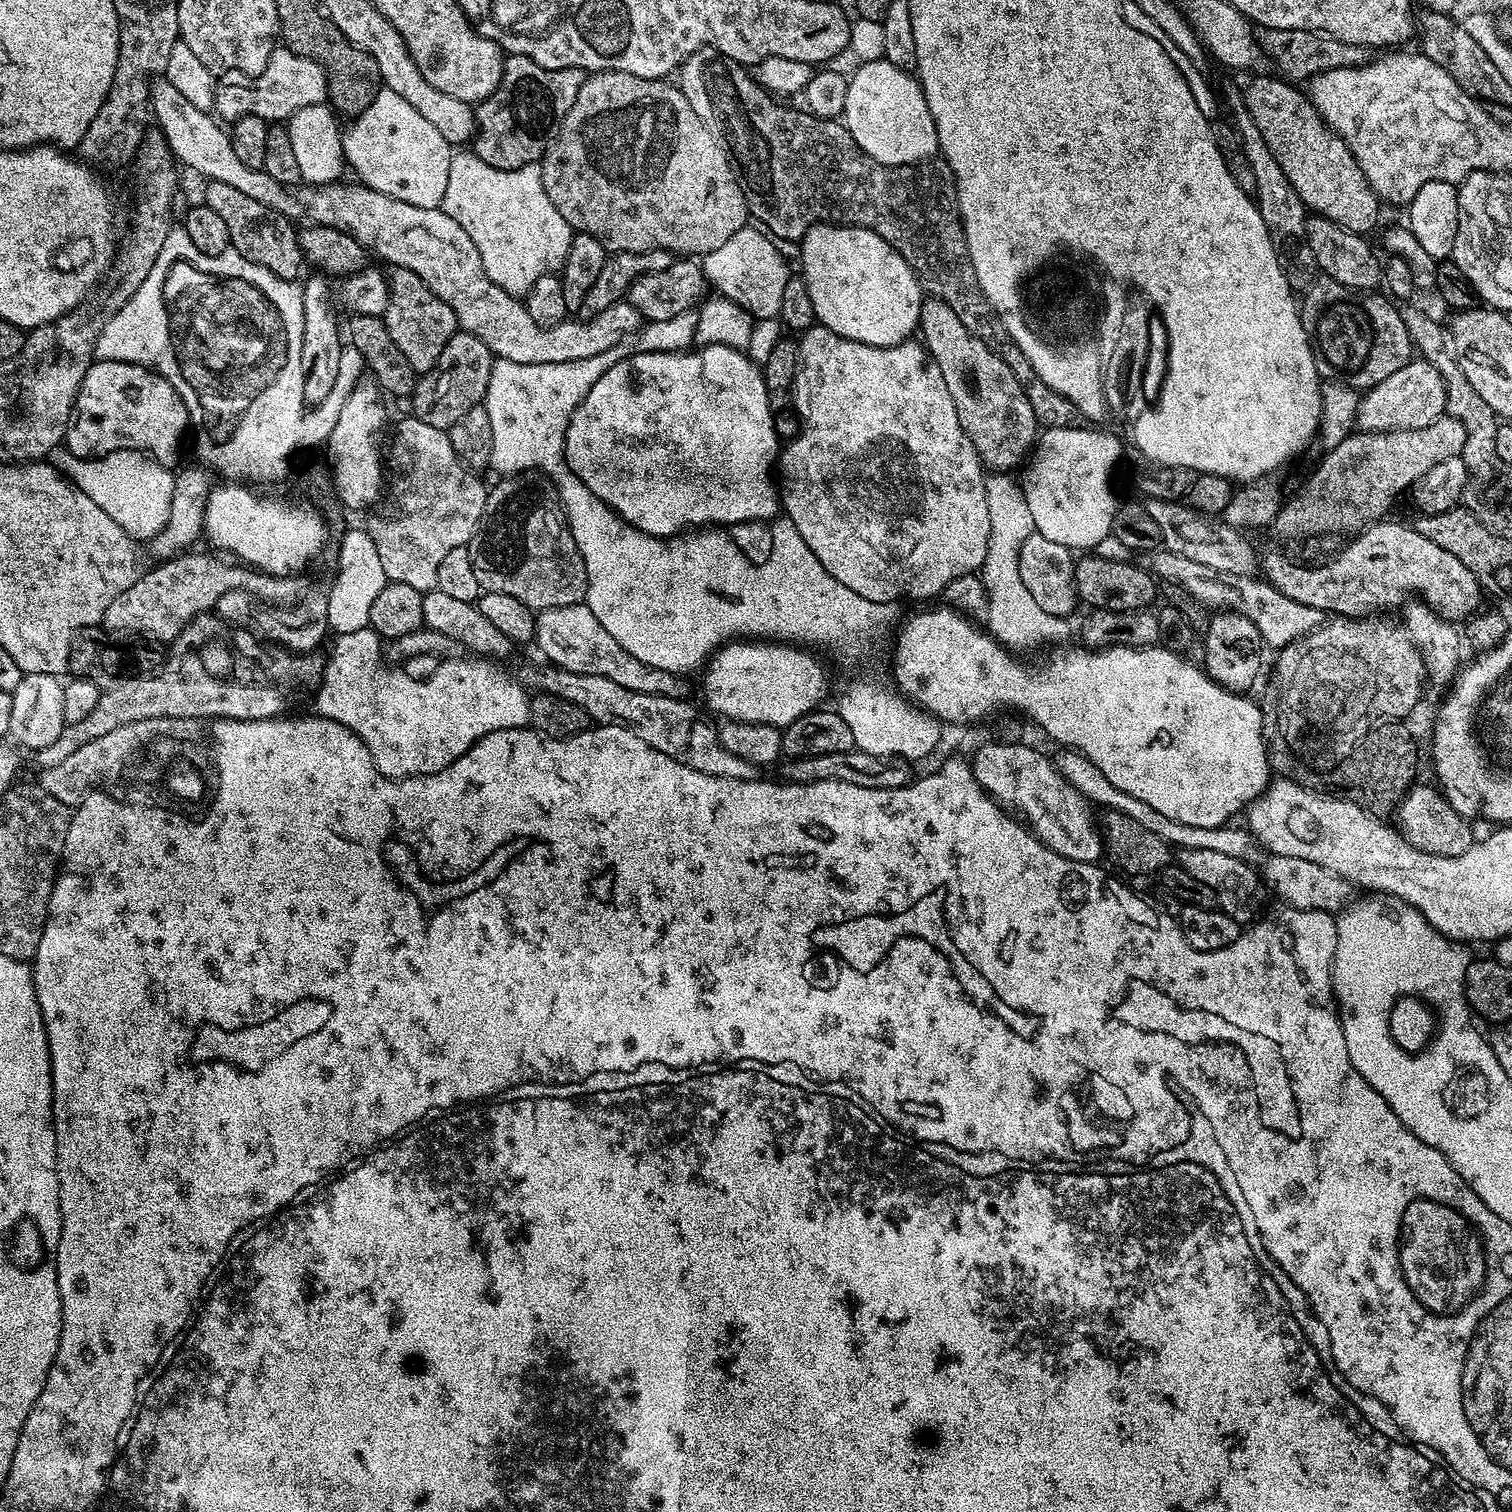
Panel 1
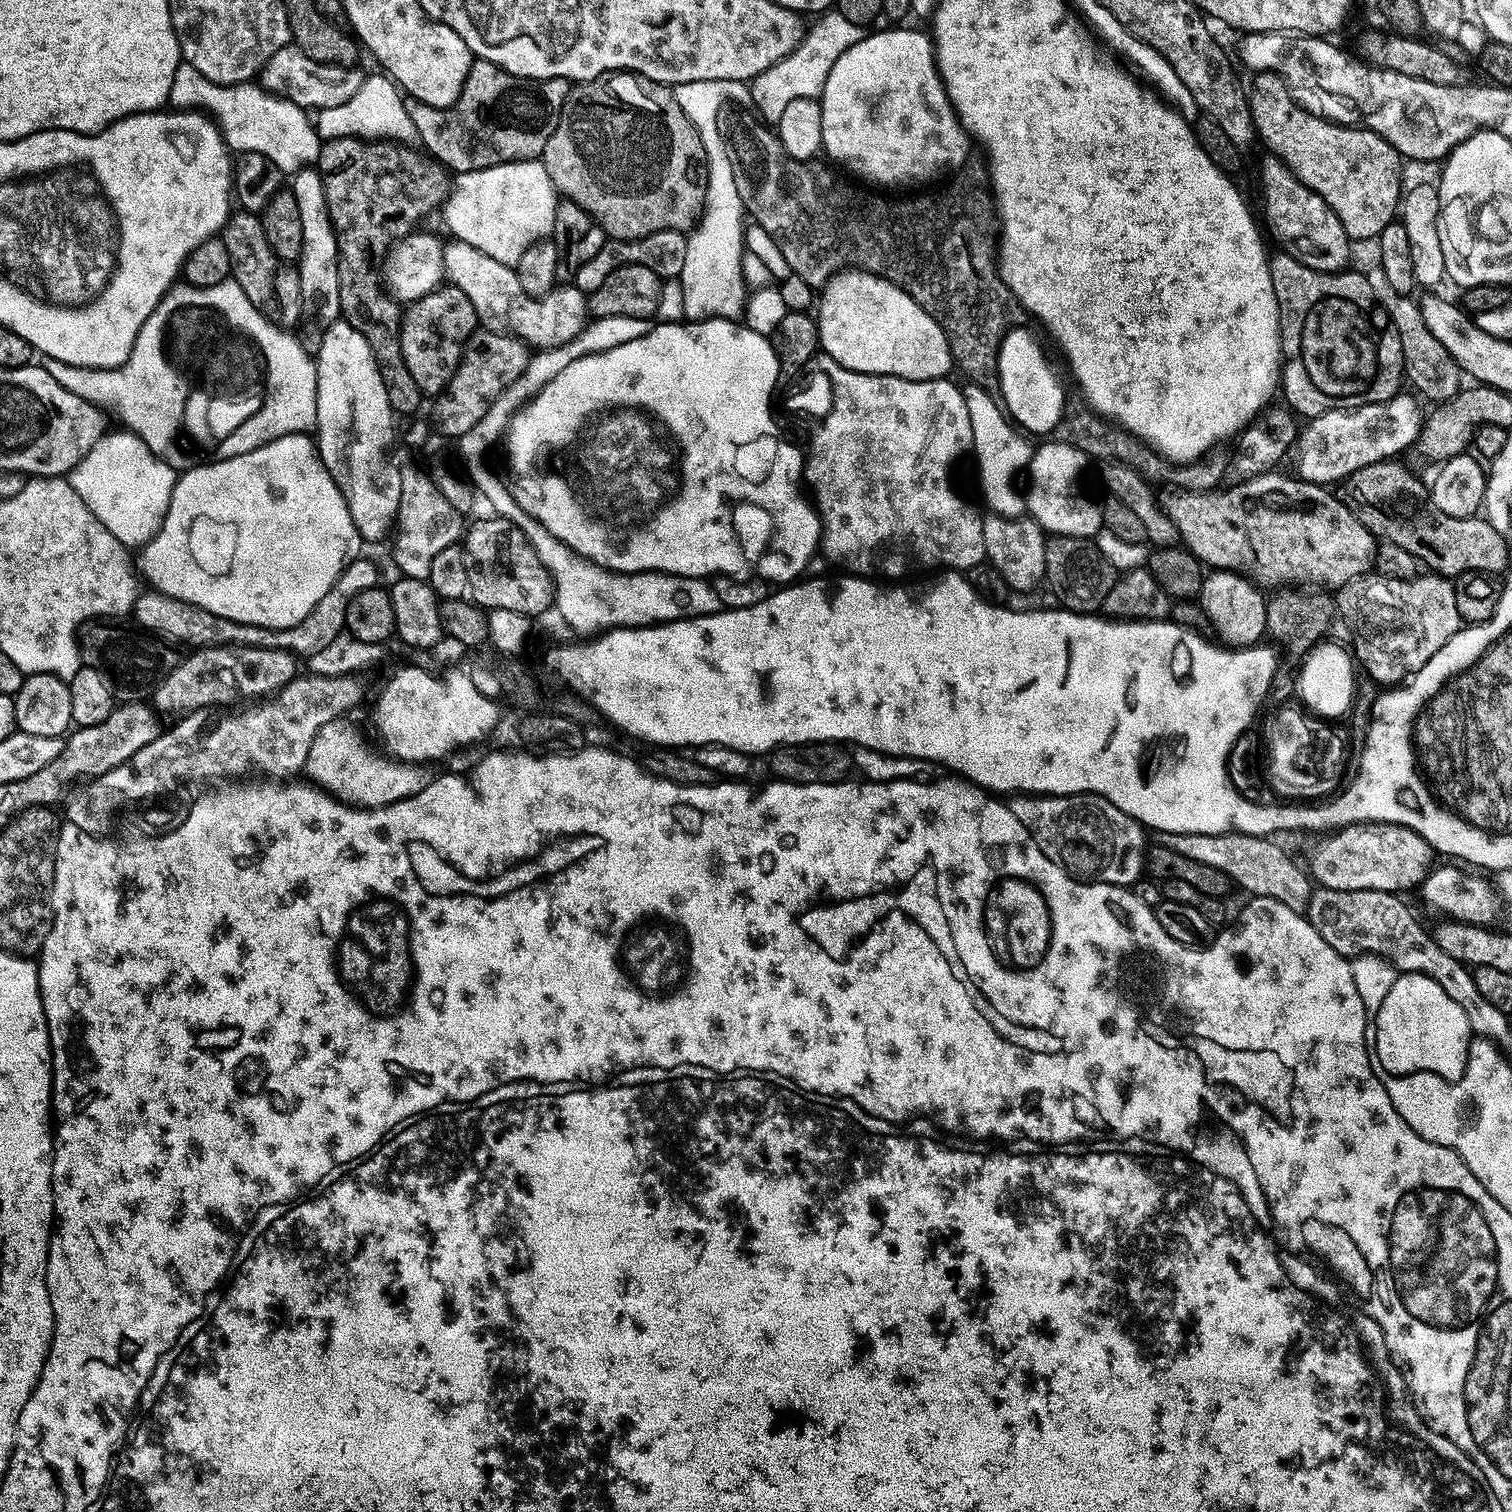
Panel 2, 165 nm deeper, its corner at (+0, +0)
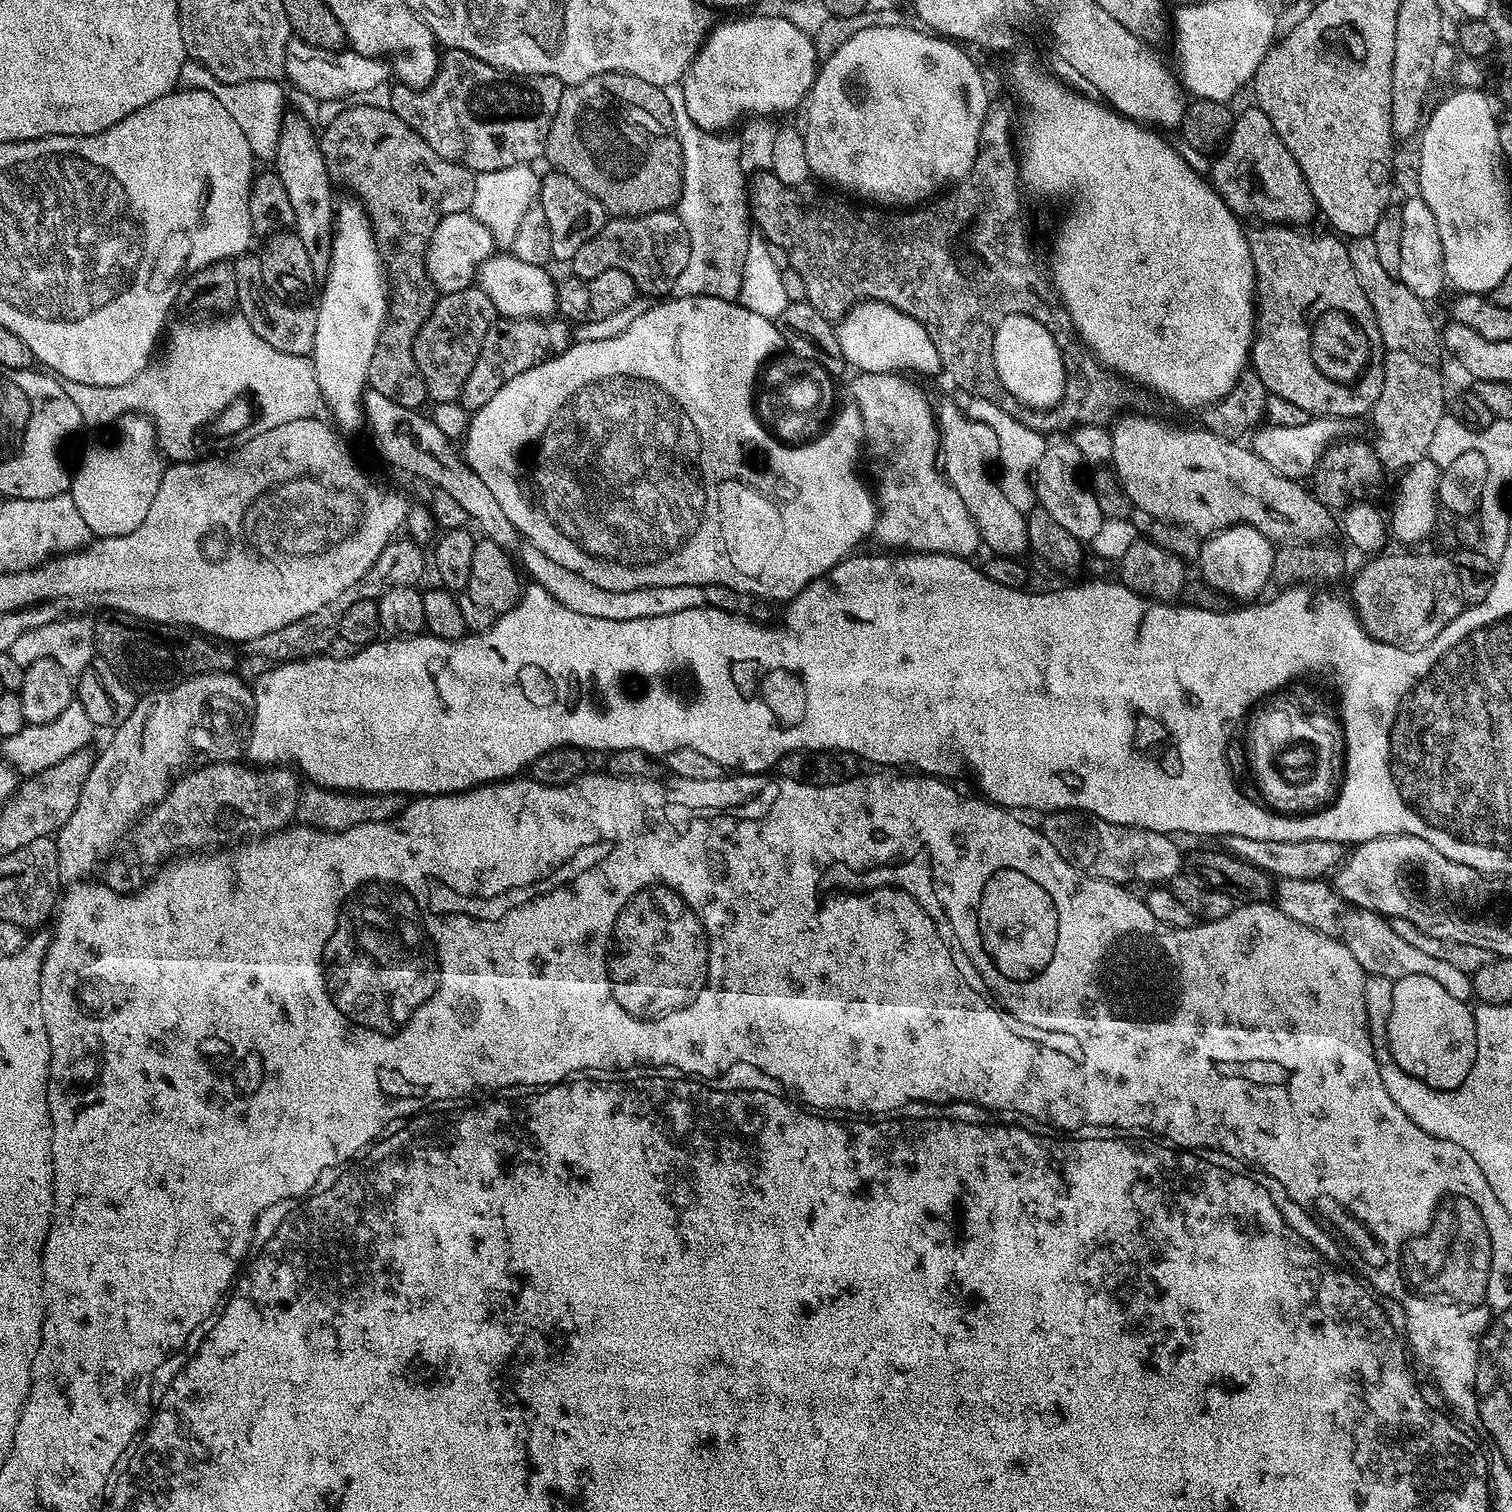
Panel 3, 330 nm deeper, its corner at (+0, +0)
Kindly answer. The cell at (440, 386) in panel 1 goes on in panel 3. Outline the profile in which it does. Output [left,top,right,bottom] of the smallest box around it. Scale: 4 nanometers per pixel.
[458,318,573,414]

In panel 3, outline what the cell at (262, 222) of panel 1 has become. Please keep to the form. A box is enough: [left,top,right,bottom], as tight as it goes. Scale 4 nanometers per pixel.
[232,254,316,357]

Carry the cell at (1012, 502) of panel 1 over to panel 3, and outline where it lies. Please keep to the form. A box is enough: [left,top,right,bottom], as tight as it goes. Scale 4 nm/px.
[964,397,1047,514]

